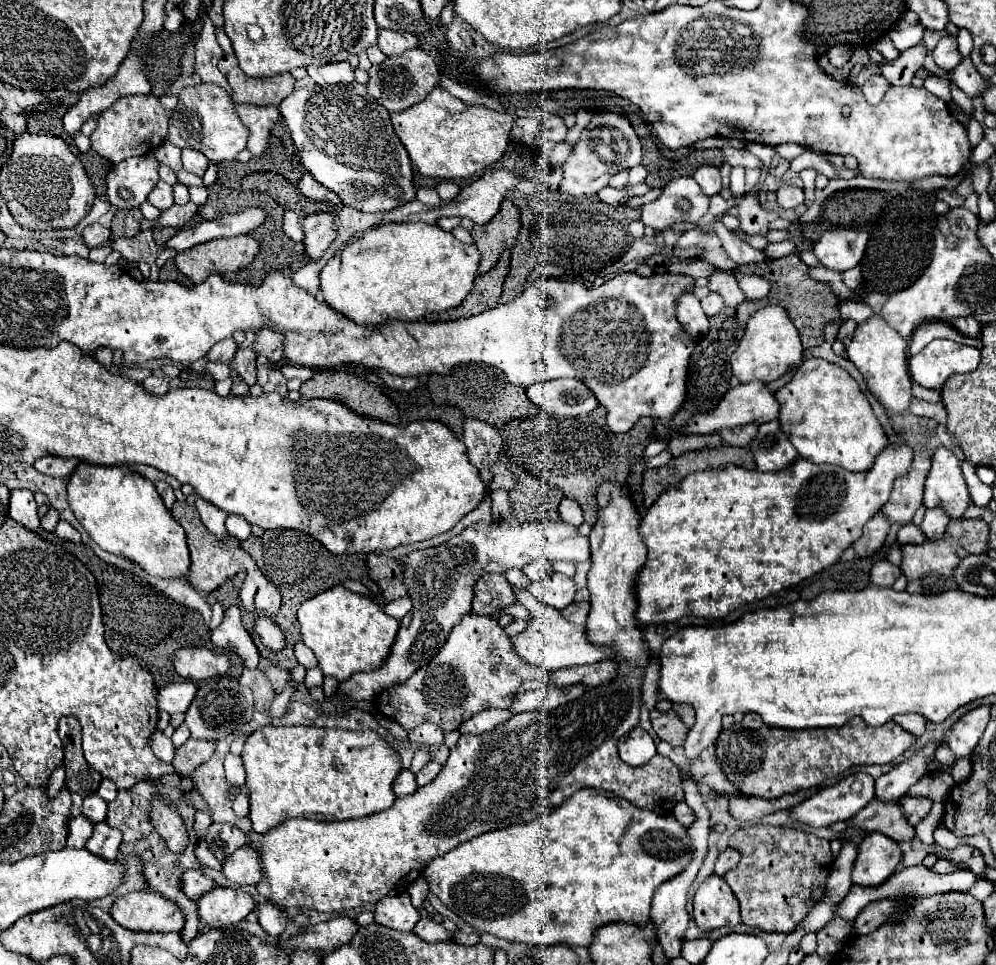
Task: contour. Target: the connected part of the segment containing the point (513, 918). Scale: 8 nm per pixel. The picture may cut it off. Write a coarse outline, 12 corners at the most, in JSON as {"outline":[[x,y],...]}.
{"outline":[[585,788],[433,858],[507,942],[645,924],[687,828]]}

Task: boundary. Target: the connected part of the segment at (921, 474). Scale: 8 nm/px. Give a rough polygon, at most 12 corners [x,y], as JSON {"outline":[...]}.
{"outline":[[915,452],[911,470],[895,480],[881,508],[893,524],[909,524],[923,506],[923,484],[931,468]]}

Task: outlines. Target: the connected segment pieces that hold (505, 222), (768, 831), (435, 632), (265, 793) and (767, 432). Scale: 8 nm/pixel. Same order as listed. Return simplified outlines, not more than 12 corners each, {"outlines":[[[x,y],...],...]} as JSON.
{"outlines":[[[503,200],[499,214],[473,226],[481,252],[479,274],[497,264],[515,246],[519,210]],[[757,824],[723,878],[741,920],[791,934],[823,898],[829,842]],[[565,522],[473,524],[405,556],[411,612],[381,668],[339,684],[351,700],[427,664],[485,573],[545,556],[585,562]],[[265,726],[249,820],[365,818],[395,802],[375,732]],[[777,420],[749,444],[757,470],[783,470],[799,458]]]}

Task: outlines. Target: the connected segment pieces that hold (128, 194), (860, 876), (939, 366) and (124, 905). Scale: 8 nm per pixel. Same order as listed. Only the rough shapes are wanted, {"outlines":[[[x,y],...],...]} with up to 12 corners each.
{"outlines":[[[153,156],[123,160],[107,176],[109,202],[139,208],[157,182]],[[871,832],[859,844],[853,884],[879,886],[901,862],[895,840]],[[933,340],[909,358],[913,382],[941,390],[979,366],[979,350]],[[139,890],[111,906],[133,932],[181,932],[183,914],[165,896]]]}

